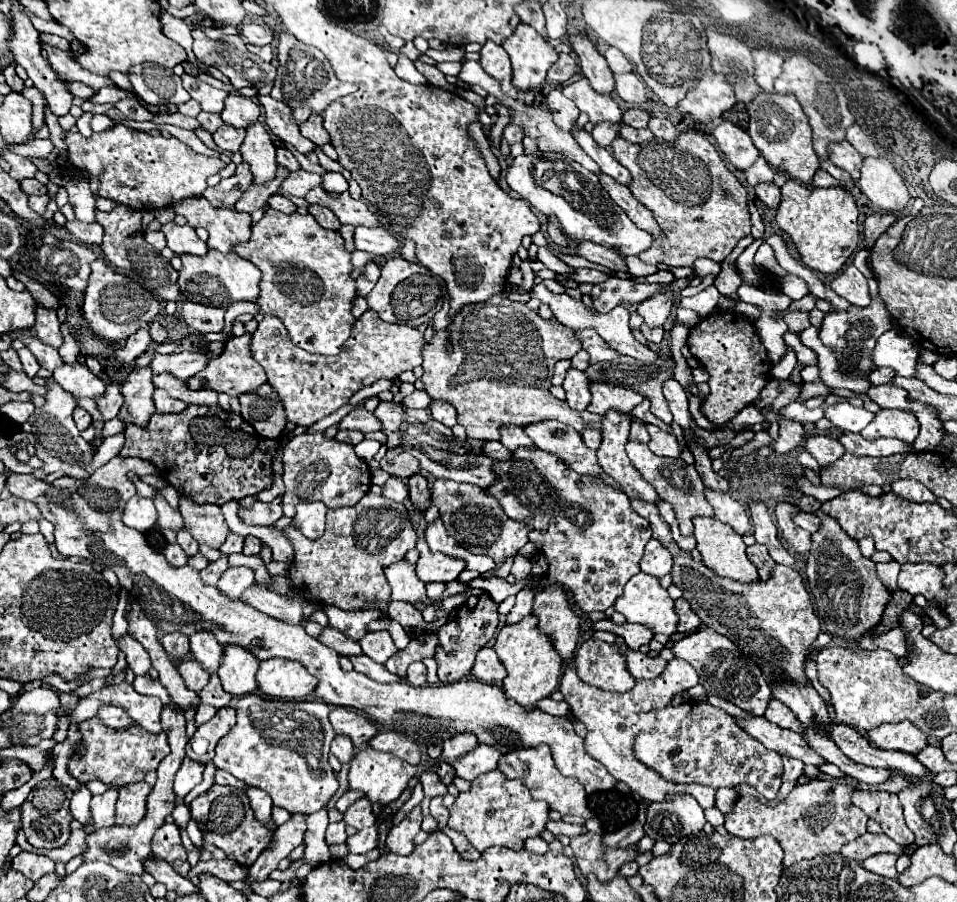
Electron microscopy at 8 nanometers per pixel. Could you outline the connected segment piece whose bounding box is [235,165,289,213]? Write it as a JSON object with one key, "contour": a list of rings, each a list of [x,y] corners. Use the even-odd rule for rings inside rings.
{"contour":[[[277,165],[277,177],[275,181],[269,181],[269,185],[251,185],[245,195],[235,203],[235,209],[237,211],[245,211],[245,213],[253,213],[255,209],[263,209],[267,199],[271,195],[275,195],[281,187],[281,181],[289,175],[289,171],[281,165]]]}

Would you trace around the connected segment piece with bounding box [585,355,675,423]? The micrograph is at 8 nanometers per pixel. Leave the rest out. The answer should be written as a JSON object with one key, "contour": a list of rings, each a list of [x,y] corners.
{"contour":[[[621,355],[611,363],[589,365],[585,375],[589,377],[589,381],[609,381],[613,385],[623,385],[649,397],[651,413],[659,417],[661,421],[671,423],[673,417],[671,417],[671,411],[667,407],[661,387],[669,377],[673,377],[673,367],[675,363],[669,363],[663,359],[661,363],[641,365],[641,361]]]}

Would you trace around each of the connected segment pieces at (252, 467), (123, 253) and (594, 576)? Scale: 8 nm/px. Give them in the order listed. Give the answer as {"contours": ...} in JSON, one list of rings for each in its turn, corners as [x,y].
{"contours":[[[[189,405],[181,413],[155,413],[147,427],[127,425],[125,429],[125,445],[121,449],[121,457],[141,457],[153,461],[159,469],[159,477],[169,481],[181,495],[189,495],[197,503],[213,503],[221,505],[227,499],[243,499],[247,495],[259,493],[259,485],[273,483],[273,457],[277,453],[279,439],[269,441],[263,439],[253,425],[249,425],[239,413],[225,411],[217,407],[203,407],[203,405]]],[[[117,205],[113,211],[105,213],[105,211],[97,211],[95,213],[95,219],[97,223],[105,229],[105,235],[103,235],[103,243],[101,243],[101,249],[107,257],[107,261],[119,269],[119,271],[135,271],[135,273],[147,273],[151,275],[151,281],[153,281],[153,287],[155,287],[155,293],[165,299],[165,301],[177,301],[179,297],[179,285],[177,285],[177,277],[179,273],[171,267],[171,263],[161,255],[157,253],[151,245],[147,245],[147,241],[143,239],[143,225],[141,225],[141,213],[131,209],[131,207],[125,207],[125,205]]],[[[517,449],[509,461],[497,463],[495,473],[497,485],[489,487],[487,493],[493,493],[499,499],[507,517],[533,527],[529,541],[533,541],[537,549],[547,555],[549,581],[567,587],[573,593],[573,601],[585,613],[613,607],[617,597],[621,597],[625,583],[639,573],[643,549],[651,539],[649,521],[631,511],[629,497],[625,497],[621,491],[617,493],[617,489],[605,483],[593,483],[589,477],[581,477],[561,463],[553,453],[541,449]]]]}

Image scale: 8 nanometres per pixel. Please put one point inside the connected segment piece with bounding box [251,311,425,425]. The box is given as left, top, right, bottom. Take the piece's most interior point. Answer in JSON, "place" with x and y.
{"place":[311,387]}

